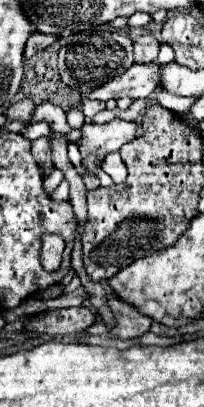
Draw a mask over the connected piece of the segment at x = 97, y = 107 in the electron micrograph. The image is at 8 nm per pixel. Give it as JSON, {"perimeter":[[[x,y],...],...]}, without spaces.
{"perimeter":[[[84,100],[84,104],[82,104],[82,112],[84,112],[86,118],[92,118],[94,114],[98,114],[104,108],[106,108],[106,104],[104,102],[96,102],[96,100]]]}

